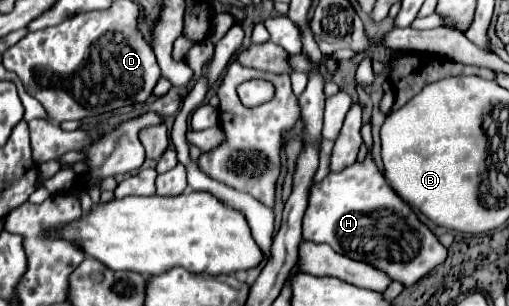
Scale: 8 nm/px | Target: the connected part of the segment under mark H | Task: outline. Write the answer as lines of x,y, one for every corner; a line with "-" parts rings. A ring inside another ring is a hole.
371,155
363,163
345,167
337,173
329,173
321,183
315,183
309,197
309,207
303,217
303,239
313,243
327,243
337,253
347,255
355,261
363,261
373,265
375,269
387,273
391,281
403,283
403,287
413,285
423,275
427,275
433,267
447,259
447,249
439,243
439,239
417,219
411,207
387,185
385,177
377,169

